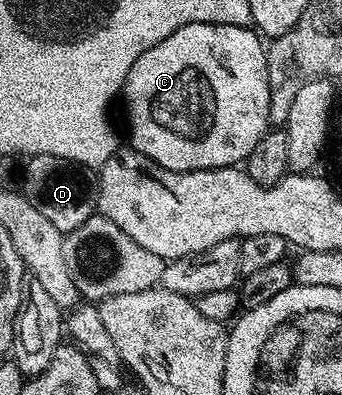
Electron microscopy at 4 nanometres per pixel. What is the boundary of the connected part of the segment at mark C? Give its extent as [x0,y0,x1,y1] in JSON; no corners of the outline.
[122,22,270,174]

